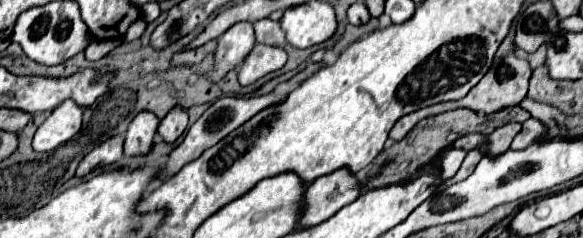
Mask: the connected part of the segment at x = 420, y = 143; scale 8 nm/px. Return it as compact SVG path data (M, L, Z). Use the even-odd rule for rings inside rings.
M521 106L499 110L495 114L479 114L479 112L473 112L473 110L467 110L467 108L459 108L459 110L453 110L453 112L443 112L439 116L429 116L425 120L421 120L401 142L395 142L393 146L385 148L383 154L379 154L379 158L371 166L367 166L367 170L363 172L363 184L365 184L367 190L373 190L375 186L387 186L391 182L407 180L417 170L421 170L423 166L431 164L443 148L453 144L463 134L469 134L469 132L489 134L495 128L499 128L499 126L511 122L511 120L525 122ZM383 164L387 164L387 166L383 168Z

